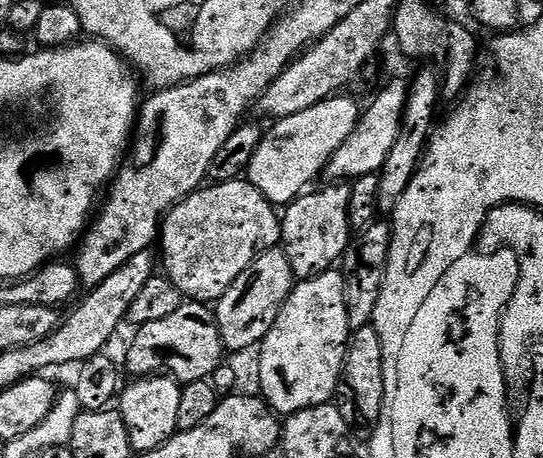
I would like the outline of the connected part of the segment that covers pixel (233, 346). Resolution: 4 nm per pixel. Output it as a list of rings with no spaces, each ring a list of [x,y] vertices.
[[[276,246],[267,252],[258,253],[253,263],[235,279],[233,286],[229,286],[229,290],[225,290],[225,294],[214,305],[215,325],[219,327],[224,349],[232,354],[262,344],[296,283],[289,258],[283,253],[282,247]]]

